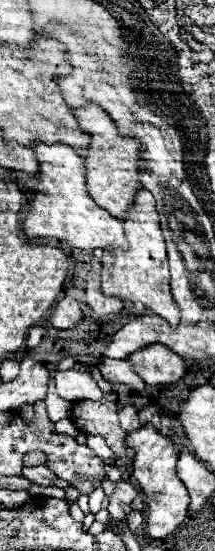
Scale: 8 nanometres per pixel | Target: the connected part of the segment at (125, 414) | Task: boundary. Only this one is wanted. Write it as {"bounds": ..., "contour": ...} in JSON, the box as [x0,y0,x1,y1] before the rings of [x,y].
{"bounds":[120,406,140,432],"contour":[[[124,406],[120,410],[120,424],[126,432],[134,432],[140,428],[140,422],[138,422],[138,410],[134,406]]]}

